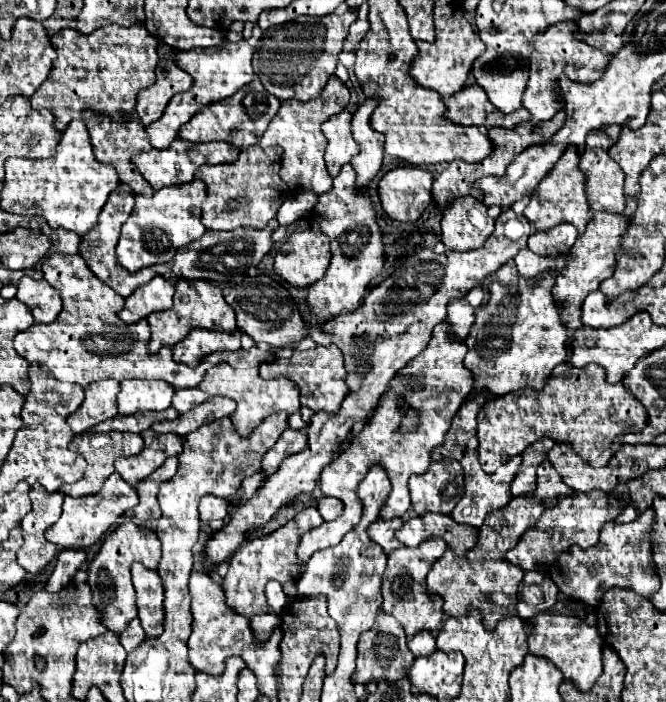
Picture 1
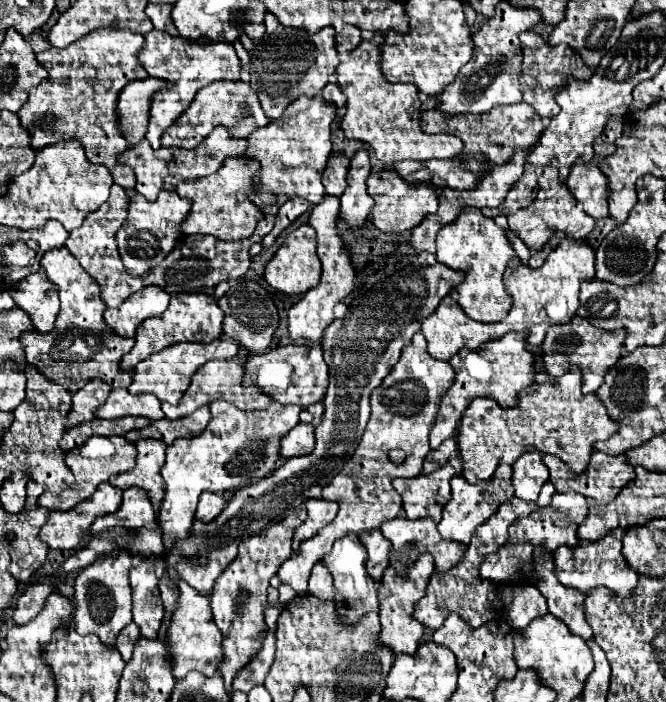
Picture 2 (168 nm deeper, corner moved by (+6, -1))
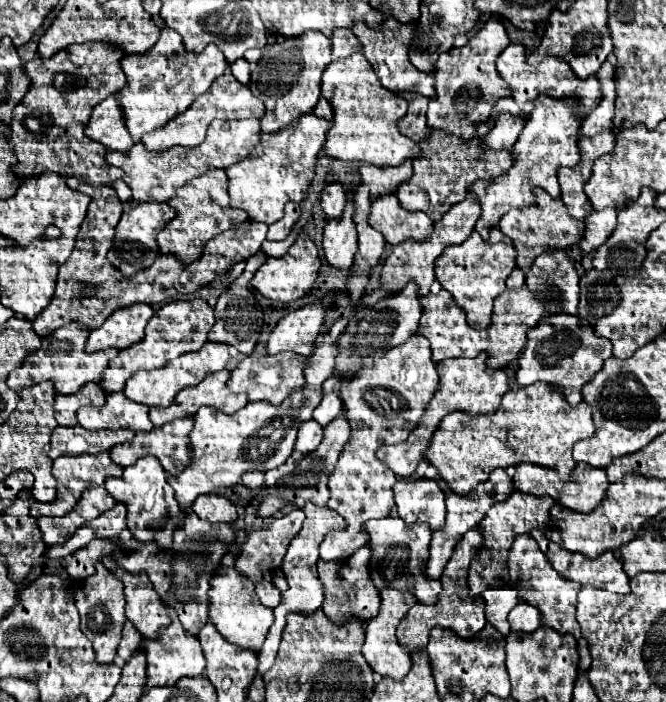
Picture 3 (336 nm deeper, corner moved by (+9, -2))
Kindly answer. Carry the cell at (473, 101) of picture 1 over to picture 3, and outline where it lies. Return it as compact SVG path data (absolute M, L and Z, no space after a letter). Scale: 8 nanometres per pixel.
M507 97L499 99L493 107L491 119L485 123L477 123L477 139L469 139L469 143L463 143L463 139L453 139L445 131L433 131L429 129L429 139L423 139L419 145L423 149L423 157L427 159L427 167L421 167L421 161L413 163L413 177L399 185L397 197L401 205L409 211L425 211L433 221L441 219L441 215L447 211L447 207L463 201L469 193L469 183L475 183L477 179L493 179L501 173L505 173L513 165L513 151L511 149L483 149L483 137L493 129L495 115L501 111L509 111L513 115L521 115L519 105Z

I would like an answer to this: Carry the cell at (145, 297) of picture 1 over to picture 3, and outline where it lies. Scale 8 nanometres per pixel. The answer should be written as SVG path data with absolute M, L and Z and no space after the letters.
M135 303L133 307L123 307L121 311L115 311L97 331L91 331L87 339L87 351L93 353L107 347L125 349L141 341L143 329L153 313L153 307L149 307L147 303Z

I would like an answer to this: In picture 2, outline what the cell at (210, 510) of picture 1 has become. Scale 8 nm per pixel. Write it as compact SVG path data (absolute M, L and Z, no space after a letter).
M204 492L200 496L198 502L198 510L196 510L196 518L202 522L212 522L212 518L216 518L226 506L226 500L220 494L212 494L212 492Z

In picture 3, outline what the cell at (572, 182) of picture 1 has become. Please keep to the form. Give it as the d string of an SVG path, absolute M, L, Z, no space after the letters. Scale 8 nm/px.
M537 187L537 191L535 191L535 203L531 207L505 213L499 221L499 227L501 227L503 235L513 239L515 249L517 249L517 267L521 267L521 269L529 269L533 259L541 251L545 251L549 247L567 249L571 245L579 243L583 233L585 233L585 223L579 221L579 219L573 219L569 215L567 207L561 203L561 197L553 199L549 193L541 191L541 187Z

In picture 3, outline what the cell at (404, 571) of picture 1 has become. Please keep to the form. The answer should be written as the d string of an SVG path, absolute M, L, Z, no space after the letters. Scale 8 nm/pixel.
M381 591L381 611L377 617L369 619L369 623L365 627L365 645L363 645L363 657L373 667L375 673L379 673L383 677L391 677L391 679L403 679L409 673L411 653L405 651L405 647L401 647L401 643L397 643L395 629L415 603L417 601L413 599L413 595L409 595L409 591Z

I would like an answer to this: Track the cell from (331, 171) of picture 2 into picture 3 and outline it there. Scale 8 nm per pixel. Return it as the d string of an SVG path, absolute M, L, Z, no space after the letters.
M329 183L321 191L321 207L329 219L339 219L345 207L345 189L341 183Z

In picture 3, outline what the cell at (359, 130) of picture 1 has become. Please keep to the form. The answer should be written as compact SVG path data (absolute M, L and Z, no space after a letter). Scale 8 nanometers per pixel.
M353 189L347 191L347 203L341 219L331 219L325 225L325 235L323 235L323 249L325 249L325 259L329 265L337 269L347 269L353 265L353 255L357 251L357 233L355 233L355 223L353 223Z

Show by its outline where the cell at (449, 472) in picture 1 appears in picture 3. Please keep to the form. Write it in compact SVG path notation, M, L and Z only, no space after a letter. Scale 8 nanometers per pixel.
M435 479L397 481L393 485L393 493L399 517L405 523L425 521L433 531L445 523L445 493Z

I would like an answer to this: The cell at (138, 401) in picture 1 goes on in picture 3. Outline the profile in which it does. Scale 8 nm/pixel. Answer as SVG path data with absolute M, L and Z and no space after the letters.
M123 393L107 395L105 405L101 407L81 407L77 411L79 425L97 431L97 429L133 429L133 431L151 431L153 423L149 419L149 407L143 403L133 403Z

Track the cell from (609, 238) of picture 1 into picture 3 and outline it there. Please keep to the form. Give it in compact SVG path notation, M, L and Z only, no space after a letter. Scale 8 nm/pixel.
M527 287L505 289L495 299L495 319L487 329L474 329L465 321L465 313L453 303L449 291L441 289L439 293L429 293L421 299L423 315L419 333L423 333L431 343L433 361L439 363L447 357L477 357L481 351L489 353L489 367L507 367L523 351L527 343L527 331L535 327L543 317L561 311L561 299L557 287L549 287L541 295L533 295Z

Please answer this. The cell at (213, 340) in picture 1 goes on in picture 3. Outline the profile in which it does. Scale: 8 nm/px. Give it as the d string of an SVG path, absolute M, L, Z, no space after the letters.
M207 341L205 347L201 347L195 353L187 353L187 355L179 355L177 359L169 361L165 367L153 369L153 371L137 371L137 375L133 375L129 379L129 383L125 385L123 393L125 397L137 401L137 403L145 403L149 407L169 407L175 399L175 395L191 385L199 385L207 375L221 371L227 367L229 361L229 349L225 343L213 343Z

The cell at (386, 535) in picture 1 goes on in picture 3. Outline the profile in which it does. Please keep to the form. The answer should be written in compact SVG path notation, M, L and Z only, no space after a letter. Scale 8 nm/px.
M369 545L357 549L355 555L351 555L347 559L347 563L333 563L333 561L319 561L317 569L319 569L319 579L325 587L325 599L321 609L325 611L325 615L331 621L345 621L349 617L359 617L363 621L371 619L377 615L379 611L379 591L377 587L373 587L373 581L369 579Z

